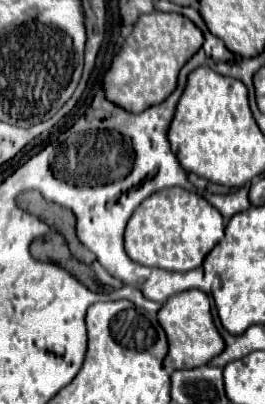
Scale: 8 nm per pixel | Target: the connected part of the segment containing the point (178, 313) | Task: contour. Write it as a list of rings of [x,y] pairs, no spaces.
[[[195,289],[183,295],[173,295],[157,315],[161,327],[169,339],[169,353],[165,357],[165,369],[169,373],[179,369],[195,369],[207,365],[213,357],[217,357],[225,349],[225,341],[219,335],[213,315],[211,315],[211,299],[207,293]]]

